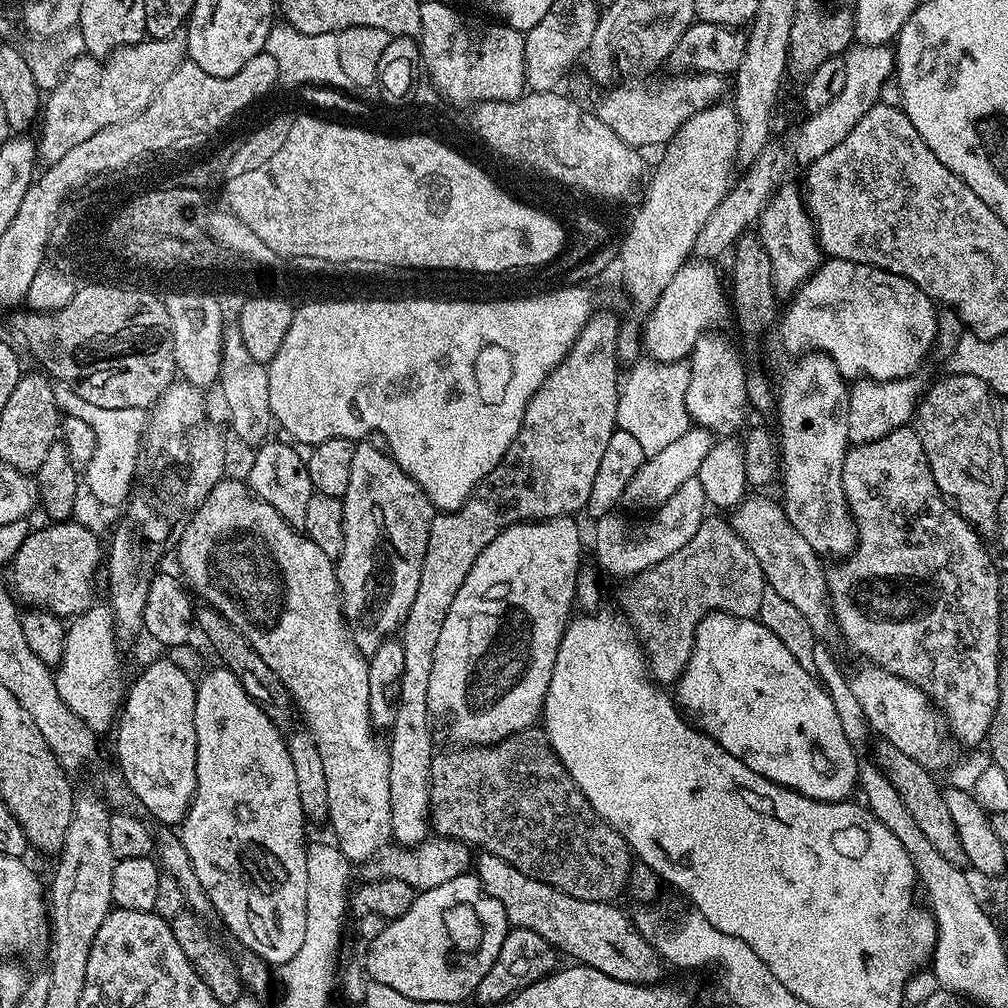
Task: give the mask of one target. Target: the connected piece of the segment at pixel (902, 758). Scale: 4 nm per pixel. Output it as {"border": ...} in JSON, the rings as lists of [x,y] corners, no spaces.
{"border":[[[880,740],[877,745],[876,756],[874,755],[875,764],[884,771],[886,778],[890,778],[902,802],[906,802],[906,810],[910,810],[918,830],[926,834],[926,842],[930,842],[930,846],[934,846],[934,850],[938,850],[938,854],[942,854],[946,862],[957,866],[967,865],[966,850],[962,850],[962,842],[958,842],[958,830],[954,830],[954,818],[950,818],[950,810],[946,810],[941,785],[936,785],[936,780],[932,777],[935,775],[918,762],[914,762],[914,758],[906,758],[906,754],[898,750],[898,746],[885,740]]]}

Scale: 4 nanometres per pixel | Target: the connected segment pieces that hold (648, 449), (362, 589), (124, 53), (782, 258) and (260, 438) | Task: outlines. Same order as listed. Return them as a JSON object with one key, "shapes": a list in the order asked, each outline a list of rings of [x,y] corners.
{"shapes":[[[[636,362],[632,373],[623,377],[616,426],[626,430],[642,446],[645,457],[658,454],[670,442],[677,441],[690,427],[686,410],[686,390],[690,386],[691,367],[687,363],[662,364],[659,362]]],[[[360,442],[356,444],[354,450],[354,462],[350,462],[350,486],[346,486],[346,494],[342,497],[344,509],[342,510],[342,550],[340,555],[335,557],[336,581],[340,587],[340,609],[344,611],[344,621],[348,623],[348,632],[352,636],[354,646],[360,652],[361,656],[367,658],[382,646],[386,639],[395,637],[401,631],[406,622],[406,614],[410,614],[410,606],[414,606],[414,594],[418,594],[418,582],[422,578],[422,562],[426,558],[426,542],[430,538],[430,522],[434,515],[434,509],[426,494],[402,471],[392,459],[391,455],[383,447],[375,448],[372,442]]],[[[185,27],[179,28],[166,40],[147,39],[129,47],[116,48],[109,57],[101,62],[97,57],[87,54],[75,57],[74,61],[63,73],[62,80],[49,91],[49,98],[44,102],[44,111],[40,122],[42,132],[38,135],[37,155],[47,165],[58,161],[73,146],[91,138],[99,130],[105,129],[107,125],[120,124],[129,120],[130,117],[138,115],[145,109],[152,99],[153,94],[161,88],[162,83],[170,78],[177,66],[185,63],[188,53],[188,34]]],[[[788,182],[773,192],[758,221],[760,241],[766,254],[770,256],[772,285],[780,298],[791,297],[820,269],[822,263],[822,249],[816,239],[816,226],[808,214],[801,189],[799,192],[793,184]]],[[[234,322],[225,323],[223,330],[222,362],[220,363],[218,389],[230,410],[230,426],[235,436],[250,448],[260,447],[271,435],[274,426],[270,410],[269,376],[265,365],[251,357],[242,340],[241,328]]]]}

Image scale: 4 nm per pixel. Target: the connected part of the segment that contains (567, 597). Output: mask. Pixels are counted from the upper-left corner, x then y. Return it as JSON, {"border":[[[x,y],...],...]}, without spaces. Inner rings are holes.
{"border":[[[555,516],[549,520],[530,520],[523,524],[511,524],[482,554],[478,554],[478,562],[470,566],[470,574],[462,582],[462,590],[454,602],[450,602],[450,614],[446,614],[446,622],[442,622],[442,635],[438,637],[438,646],[434,646],[434,667],[430,670],[430,687],[426,693],[426,706],[430,710],[432,735],[444,746],[467,746],[470,744],[497,744],[508,736],[518,734],[522,730],[533,727],[541,719],[544,710],[546,690],[550,686],[550,678],[554,674],[554,662],[558,654],[560,640],[564,637],[564,629],[573,615],[576,598],[576,577],[582,571],[580,565],[580,528],[572,516]]]}

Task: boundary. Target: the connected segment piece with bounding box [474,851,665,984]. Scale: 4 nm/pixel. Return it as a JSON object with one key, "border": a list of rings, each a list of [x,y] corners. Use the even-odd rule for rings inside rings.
{"border":[[[486,851],[475,857],[474,875],[488,893],[498,898],[511,927],[540,934],[563,955],[565,952],[573,956],[577,965],[599,968],[602,974],[627,984],[654,984],[663,977],[660,975],[665,965],[655,944],[636,929],[631,915],[616,908],[620,906],[615,903],[586,902],[582,898],[574,898],[546,882],[538,882],[522,874],[522,870],[514,870],[510,862]]]}

